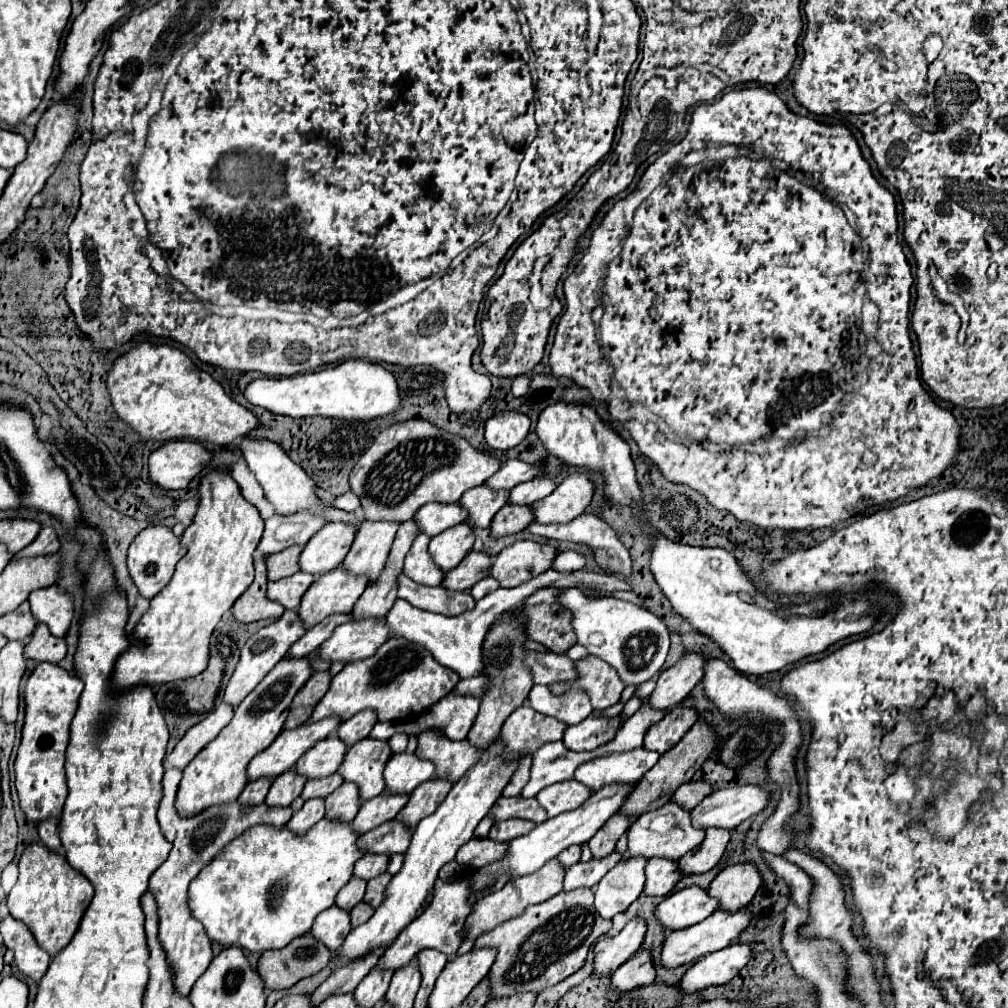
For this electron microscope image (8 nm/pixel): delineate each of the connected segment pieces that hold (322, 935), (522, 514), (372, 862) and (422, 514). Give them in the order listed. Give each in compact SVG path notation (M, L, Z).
M335 905L329 911L323 911L321 915L317 915L317 923L313 923L313 929L311 929L311 933L319 941L323 941L331 951L341 947L349 931L351 931L349 911L339 909Z
M511 505L501 507L491 523L493 537L505 537L511 533L523 531L529 523L533 523L533 511L529 505Z
M367 853L365 857L361 857L357 863L355 863L355 877L359 879L373 879L381 873L387 871L387 865L389 865L389 855L373 855L373 853Z
M425 503L415 515L419 523L419 531L435 537L437 533L443 533L445 529L465 523L469 519L469 513L459 503Z

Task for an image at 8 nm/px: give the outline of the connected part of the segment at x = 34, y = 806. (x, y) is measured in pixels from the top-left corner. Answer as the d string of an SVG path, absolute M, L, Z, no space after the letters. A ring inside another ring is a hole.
M39 663L25 685L25 725L21 745L15 757L15 785L29 821L59 817L67 799L65 749L69 743L69 725L79 705L83 681L73 679L65 669L53 663Z

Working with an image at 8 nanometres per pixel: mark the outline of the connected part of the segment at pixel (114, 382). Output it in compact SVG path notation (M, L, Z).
M139 343L115 361L107 377L107 389L119 419L141 439L191 439L229 445L259 425L249 409L233 401L209 373L199 371L185 353L171 345Z

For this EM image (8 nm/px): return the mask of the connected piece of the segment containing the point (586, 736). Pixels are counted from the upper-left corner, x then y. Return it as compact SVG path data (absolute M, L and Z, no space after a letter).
M589 715L577 725L567 727L563 743L571 751L593 751L615 739L615 733L623 725L623 717L599 717Z

